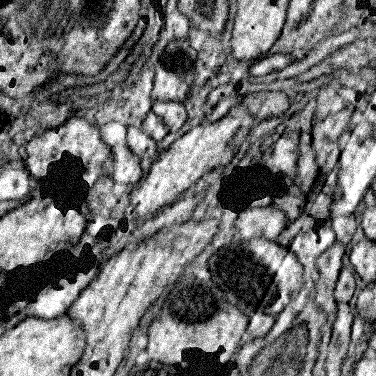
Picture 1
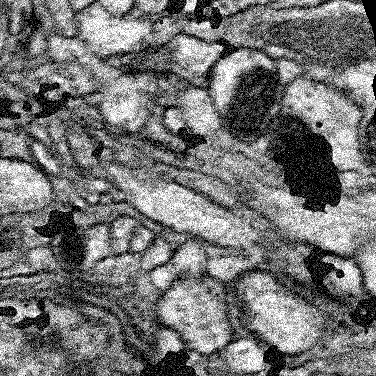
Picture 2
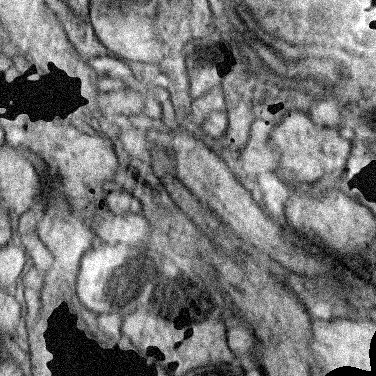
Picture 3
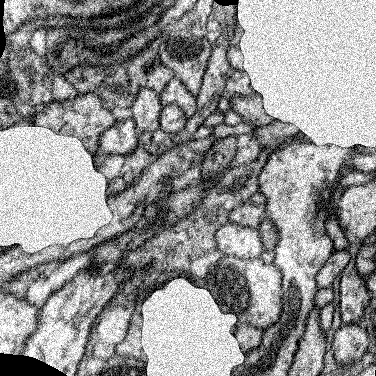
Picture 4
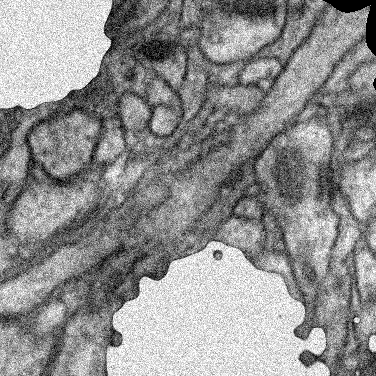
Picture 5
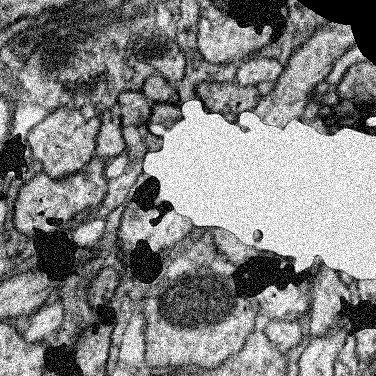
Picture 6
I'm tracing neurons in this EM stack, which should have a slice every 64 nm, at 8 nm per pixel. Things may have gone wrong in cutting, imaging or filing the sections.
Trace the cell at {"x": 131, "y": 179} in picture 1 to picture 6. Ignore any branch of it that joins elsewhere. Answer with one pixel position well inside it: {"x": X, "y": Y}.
{"x": 110, "y": 143}

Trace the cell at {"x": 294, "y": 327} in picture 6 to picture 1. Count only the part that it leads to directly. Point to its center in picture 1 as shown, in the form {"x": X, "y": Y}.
{"x": 258, "y": 324}

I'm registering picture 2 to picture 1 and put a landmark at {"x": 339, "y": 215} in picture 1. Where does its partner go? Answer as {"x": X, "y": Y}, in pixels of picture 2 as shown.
{"x": 159, "y": 37}

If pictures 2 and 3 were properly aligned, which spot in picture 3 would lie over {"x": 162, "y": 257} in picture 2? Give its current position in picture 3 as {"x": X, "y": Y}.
{"x": 242, "y": 139}

